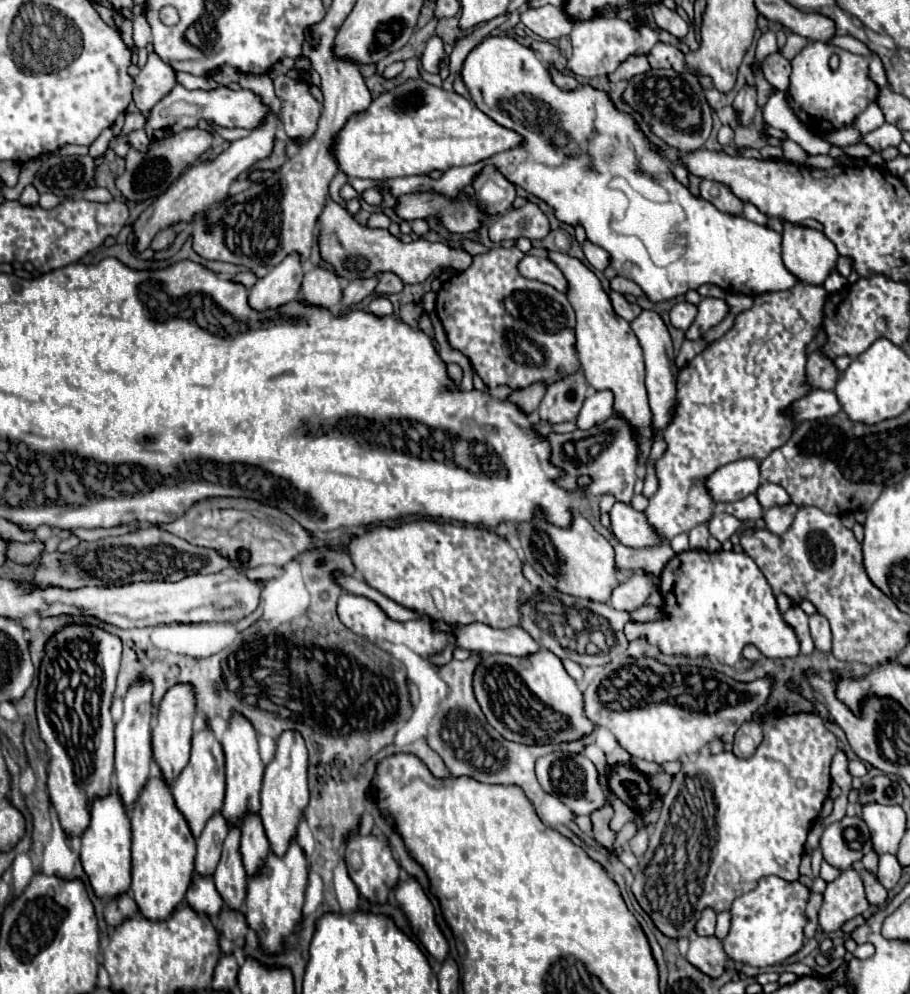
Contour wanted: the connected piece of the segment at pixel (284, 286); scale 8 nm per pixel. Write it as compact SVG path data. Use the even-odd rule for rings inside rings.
M299 253L287 255L249 291L249 305L253 309L271 309L293 301L303 281L303 265Z

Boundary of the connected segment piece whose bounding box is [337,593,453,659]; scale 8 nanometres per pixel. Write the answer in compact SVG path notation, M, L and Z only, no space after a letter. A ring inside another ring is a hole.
M343 593L339 597L337 613L339 613L339 619L343 621L343 625L349 627L353 633L367 637L373 643L381 643L381 641L403 643L423 659L427 659L435 653L441 653L445 649L445 645L453 641L453 633L433 629L433 621L427 619L427 617L419 617L419 619L411 619L411 621L403 621L403 623L393 621L375 601L371 601L367 597L361 597L361 595L353 595L353 593Z

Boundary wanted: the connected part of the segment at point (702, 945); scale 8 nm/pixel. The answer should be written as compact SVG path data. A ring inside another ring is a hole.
M715 935L691 939L687 961L691 961L691 965L701 969L709 977L719 977L725 971L725 959L727 955L723 951L723 945Z

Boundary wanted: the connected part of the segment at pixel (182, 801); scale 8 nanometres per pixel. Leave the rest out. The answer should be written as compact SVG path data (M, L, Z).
M205 727L199 733L193 733L191 759L185 765L185 769L179 773L179 777L173 781L171 789L173 789L175 803L179 811L185 815L193 835L199 837L199 833L203 831L203 821L207 821L207 817L211 817L215 809L223 807L223 797L225 797L225 755L211 727Z

